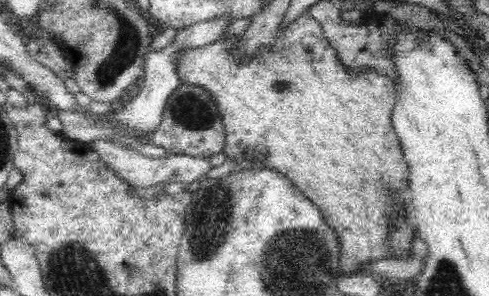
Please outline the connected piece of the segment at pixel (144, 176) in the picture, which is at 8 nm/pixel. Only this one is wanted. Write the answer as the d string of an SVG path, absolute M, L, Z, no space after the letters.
M94 141L91 143L94 151L102 156L102 160L110 166L122 179L125 179L134 188L148 188L150 185L154 186L157 183L164 181L172 181L174 183L192 183L192 181L200 180L206 177L214 167L208 158L189 157L185 154L172 154L168 159L162 161L153 161L138 155L131 149L120 147L114 143L106 143L104 141Z

